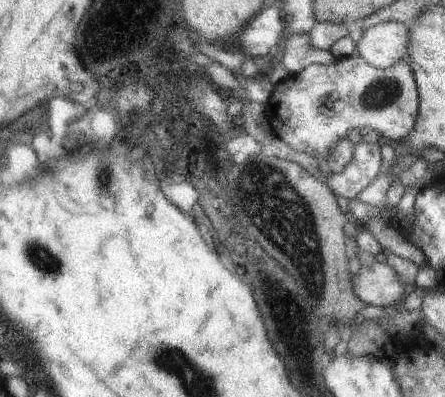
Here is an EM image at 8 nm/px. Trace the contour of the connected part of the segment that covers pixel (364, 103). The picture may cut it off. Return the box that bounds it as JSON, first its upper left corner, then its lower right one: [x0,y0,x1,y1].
[264,56,418,158]

